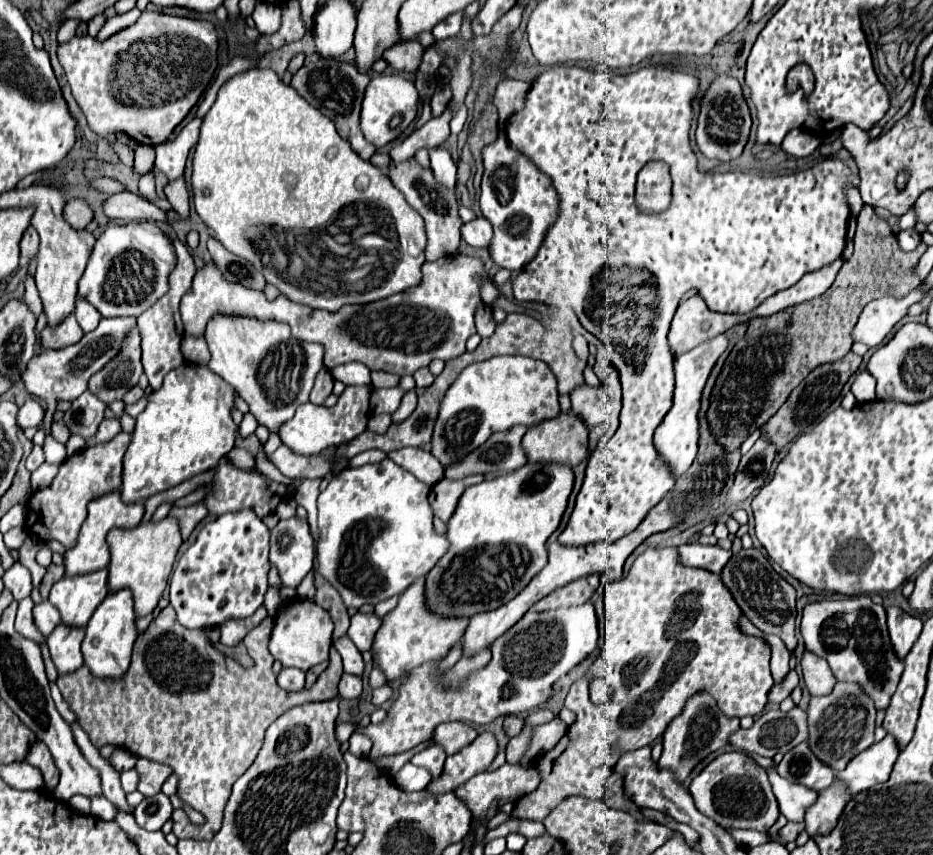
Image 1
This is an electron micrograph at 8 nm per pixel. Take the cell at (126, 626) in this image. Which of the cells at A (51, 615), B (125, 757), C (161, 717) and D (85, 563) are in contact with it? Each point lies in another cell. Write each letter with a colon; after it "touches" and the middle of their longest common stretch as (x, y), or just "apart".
A: apart
B: apart
C: touches (114, 677)
D: apart

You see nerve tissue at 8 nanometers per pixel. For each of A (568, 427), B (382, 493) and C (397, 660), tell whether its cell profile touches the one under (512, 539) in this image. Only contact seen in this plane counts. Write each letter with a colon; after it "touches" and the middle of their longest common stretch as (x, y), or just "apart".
A: touches (551, 461)
B: touches (442, 556)
C: touches (436, 612)

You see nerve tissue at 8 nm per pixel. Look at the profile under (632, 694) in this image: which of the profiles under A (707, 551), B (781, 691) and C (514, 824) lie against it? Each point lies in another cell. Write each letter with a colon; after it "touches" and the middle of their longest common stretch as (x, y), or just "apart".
A: touches (692, 566)
B: touches (769, 693)
C: touches (526, 818)

